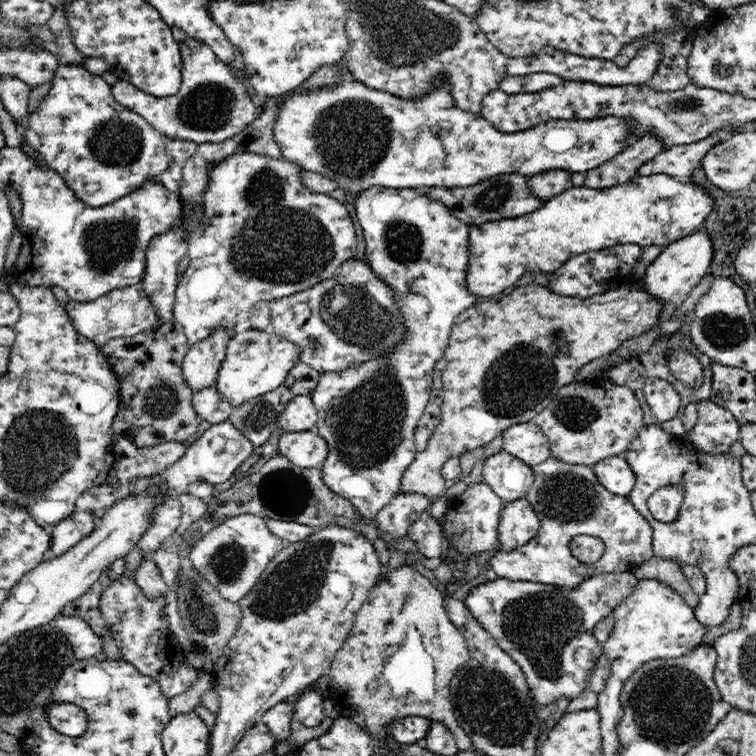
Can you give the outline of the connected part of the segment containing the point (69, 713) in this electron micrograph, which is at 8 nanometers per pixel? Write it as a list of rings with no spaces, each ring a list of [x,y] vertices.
[[[72,703],[52,704],[48,710],[49,725],[60,734],[82,736],[88,730],[85,710]]]

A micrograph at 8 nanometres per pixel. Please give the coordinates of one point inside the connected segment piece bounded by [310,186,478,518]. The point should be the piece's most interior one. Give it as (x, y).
(367, 414)

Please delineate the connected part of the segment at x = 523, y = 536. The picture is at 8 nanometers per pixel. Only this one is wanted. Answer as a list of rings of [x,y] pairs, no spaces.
[[[518,498],[508,502],[501,510],[501,522],[498,535],[502,542],[498,552],[515,550],[516,547],[527,544],[540,528],[540,520],[526,498]]]

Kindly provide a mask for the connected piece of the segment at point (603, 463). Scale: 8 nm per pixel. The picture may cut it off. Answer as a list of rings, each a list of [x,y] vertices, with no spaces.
[[[616,455],[598,461],[592,467],[602,486],[612,494],[626,497],[634,488],[636,475],[626,459]]]

